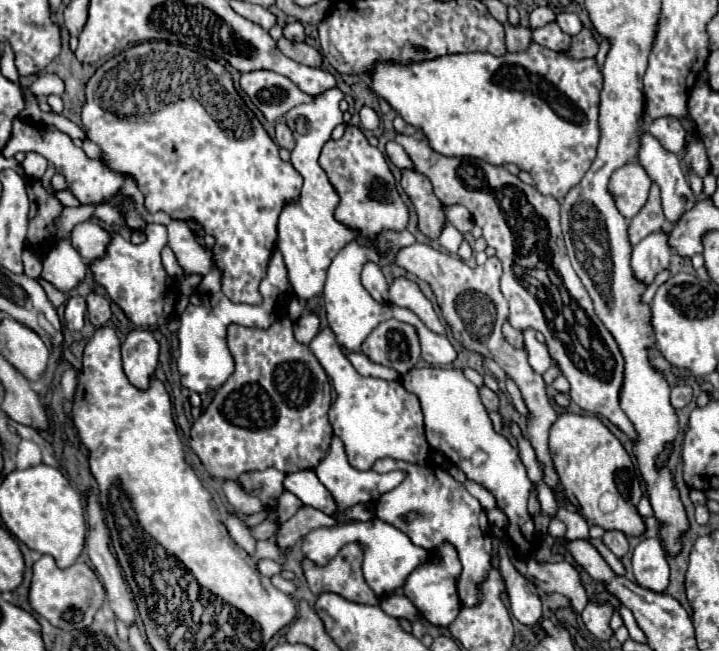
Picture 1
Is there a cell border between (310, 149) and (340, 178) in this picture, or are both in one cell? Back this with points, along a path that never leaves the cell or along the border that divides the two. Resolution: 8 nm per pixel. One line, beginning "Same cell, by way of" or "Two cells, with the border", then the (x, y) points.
Two cells, with the border (331, 139), (321, 150), (320, 163), (325, 169), (331, 184), (335, 186), (341, 197), (340, 204), (336, 209), (337, 218)

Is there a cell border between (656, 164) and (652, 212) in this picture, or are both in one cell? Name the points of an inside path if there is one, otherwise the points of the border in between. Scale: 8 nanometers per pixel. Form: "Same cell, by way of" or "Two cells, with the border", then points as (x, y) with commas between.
Two cells, with the border (652, 183), (657, 184), (657, 186), (660, 188), (660, 197), (662, 198), (662, 209), (666, 221), (669, 223), (669, 225)

